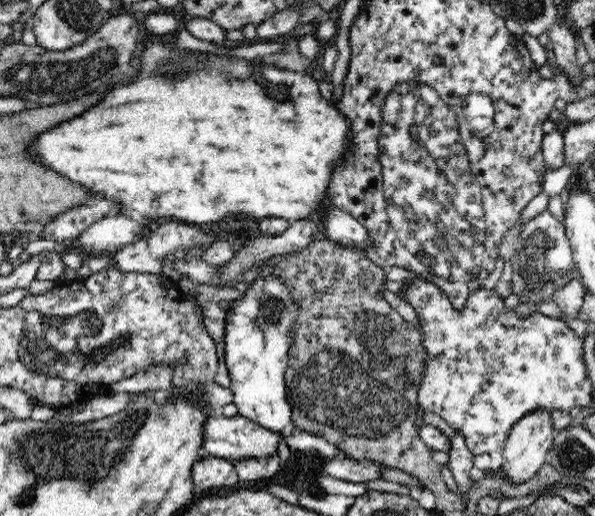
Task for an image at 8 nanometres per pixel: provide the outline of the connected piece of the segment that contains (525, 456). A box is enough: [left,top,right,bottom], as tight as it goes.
[500,408,558,484]

